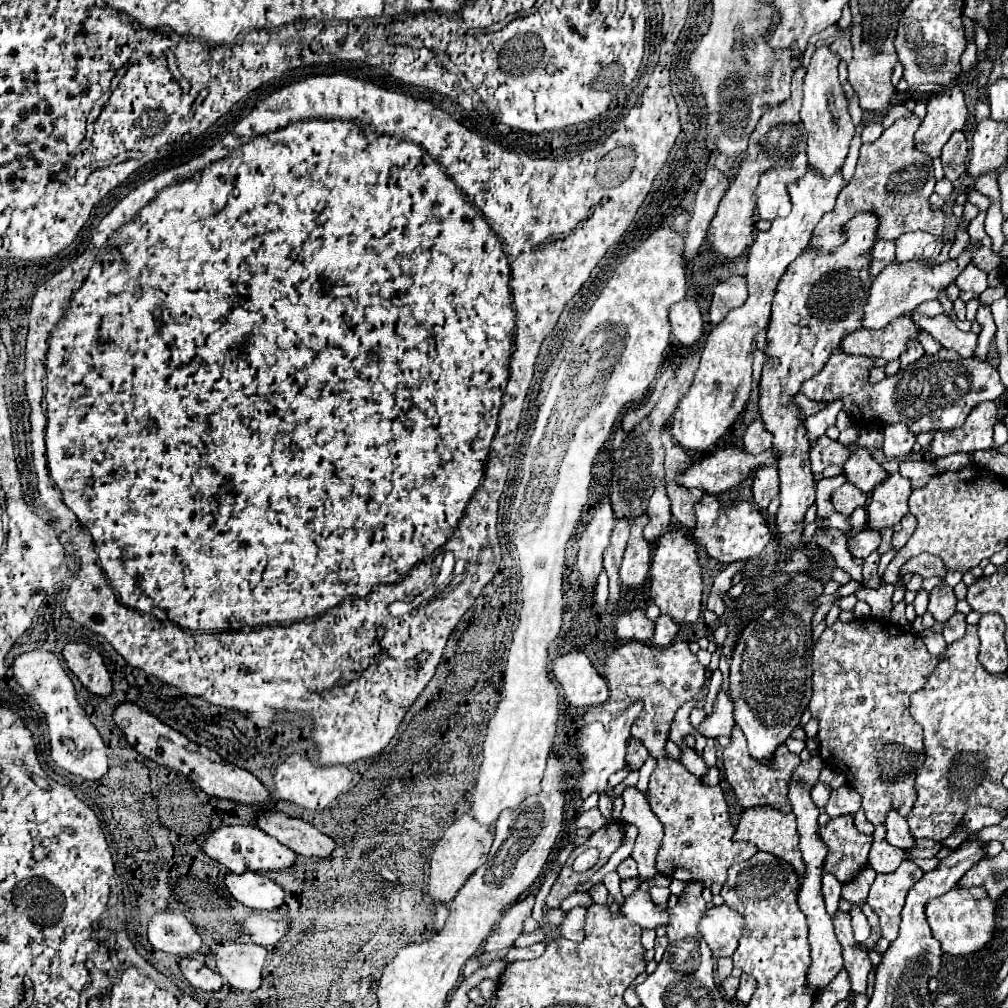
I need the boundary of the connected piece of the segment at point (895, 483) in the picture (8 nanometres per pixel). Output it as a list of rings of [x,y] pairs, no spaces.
[[[894,473],[876,485],[866,505],[870,529],[890,527],[894,531],[900,531],[900,519],[908,513],[910,493],[910,479],[902,477],[900,473]]]

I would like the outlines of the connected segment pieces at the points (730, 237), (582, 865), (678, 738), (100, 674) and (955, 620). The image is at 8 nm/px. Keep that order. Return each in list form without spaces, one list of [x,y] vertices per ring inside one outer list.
[[[792,99],[784,101],[776,109],[764,109],[764,115],[750,135],[750,145],[748,145],[748,157],[742,161],[736,179],[732,181],[726,197],[720,203],[720,209],[714,217],[714,223],[708,233],[708,241],[712,245],[712,251],[716,253],[718,261],[734,259],[738,257],[750,243],[752,243],[752,231],[754,231],[754,209],[756,209],[756,187],[758,179],[764,171],[776,165],[784,165],[788,159],[792,159],[796,153],[806,149],[806,133],[802,127],[802,121],[798,121],[798,109]]]
[[[586,849],[584,853],[580,853],[574,861],[574,871],[588,871],[598,859],[598,851],[596,849]]]
[[[692,701],[692,703],[688,703],[688,705],[680,707],[680,709],[676,711],[676,717],[674,717],[674,721],[672,721],[670,739],[672,739],[672,741],[676,741],[678,745],[684,745],[684,743],[682,743],[682,737],[694,731],[694,729],[692,729],[692,725],[690,725],[690,719],[688,719],[688,715],[690,715],[690,711],[692,711],[694,703],[696,703],[696,701]]]
[[[68,643],[62,653],[68,663],[68,669],[92,695],[96,697],[112,695],[110,675],[106,671],[104,659],[96,649],[90,649],[86,643]]]
[[[954,613],[954,615],[950,617],[950,621],[944,623],[942,635],[944,635],[944,639],[946,639],[948,643],[952,643],[952,641],[958,641],[960,637],[964,637],[964,631],[966,631],[966,615]]]

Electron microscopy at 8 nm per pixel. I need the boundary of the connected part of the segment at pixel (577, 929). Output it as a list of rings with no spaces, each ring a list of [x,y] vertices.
[[[574,907],[572,911],[568,911],[564,921],[560,923],[560,935],[564,939],[580,943],[584,939],[584,915],[586,915],[584,907]]]

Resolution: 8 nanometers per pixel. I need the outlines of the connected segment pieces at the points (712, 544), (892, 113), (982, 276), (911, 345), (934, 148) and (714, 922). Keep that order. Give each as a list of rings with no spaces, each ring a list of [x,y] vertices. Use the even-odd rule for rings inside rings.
[[[704,493],[702,499],[694,505],[694,511],[696,511],[696,525],[692,531],[694,531],[698,545],[712,559],[716,559],[724,565],[730,565],[730,563],[740,561],[740,559],[752,561],[752,559],[760,557],[760,553],[764,551],[764,547],[768,545],[768,541],[772,537],[760,511],[748,501],[740,501],[738,505],[724,507],[714,495]]]
[[[897,104],[892,107],[888,113],[886,113],[882,125],[884,125],[884,129],[888,129],[894,121],[896,121],[897,118],[899,117],[906,117],[908,115],[908,109],[904,107],[903,104]]]
[[[970,261],[970,265],[966,265],[964,271],[958,275],[956,285],[960,287],[960,291],[972,291],[972,293],[980,295],[980,293],[986,291],[986,287],[988,287],[988,273],[980,271],[980,269]]]
[[[908,341],[908,349],[900,355],[900,363],[902,363],[902,367],[906,367],[906,365],[918,361],[922,355],[924,355],[922,345],[918,341]]]
[[[952,87],[932,95],[922,127],[916,131],[916,147],[928,153],[932,159],[938,157],[950,135],[964,129],[966,119],[968,109],[960,87]]]
[[[720,905],[708,909],[698,927],[704,941],[710,945],[712,955],[720,959],[730,957],[736,951],[738,939],[742,935],[742,925],[744,919],[740,917],[740,913],[732,911],[726,905]]]

